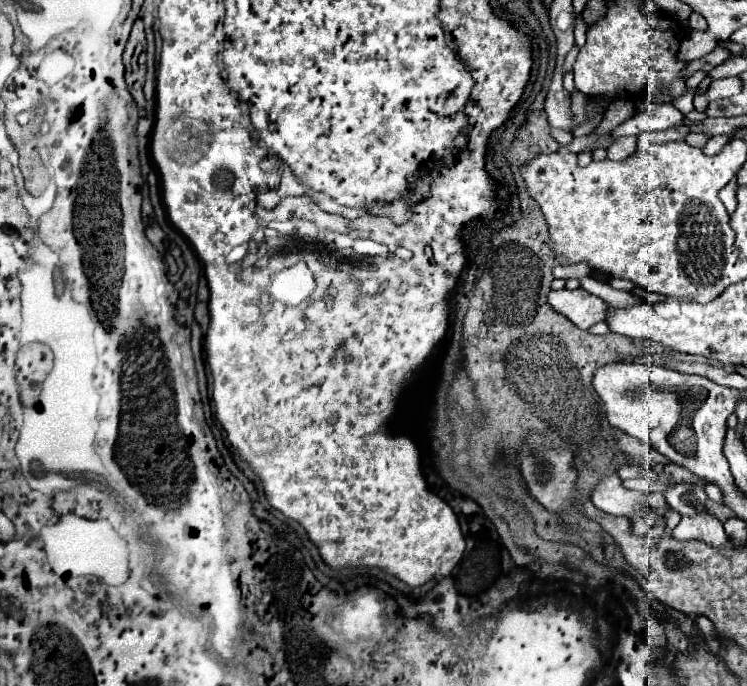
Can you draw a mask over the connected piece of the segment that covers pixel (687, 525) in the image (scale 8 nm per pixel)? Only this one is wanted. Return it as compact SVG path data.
M703 511L701 515L695 515L695 519L691 517L681 517L679 525L673 529L673 537L675 539L701 539L701 541L707 541L715 547L723 547L727 549L729 547L729 539L723 531L723 523L711 515L709 511Z

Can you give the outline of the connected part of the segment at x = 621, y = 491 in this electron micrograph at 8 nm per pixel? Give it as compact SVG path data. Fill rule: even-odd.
M617 473L605 477L591 493L591 503L595 507L599 507L605 513L611 515L623 515L627 519L631 519L633 523L633 533L637 535L647 535L649 525L647 521L639 515L639 511L649 509L649 505L645 503L645 495L633 489L623 487L623 481Z

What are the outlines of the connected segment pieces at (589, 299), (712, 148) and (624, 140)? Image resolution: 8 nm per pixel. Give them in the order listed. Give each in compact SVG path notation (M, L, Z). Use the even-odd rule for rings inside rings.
M585 289L551 291L547 301L555 311L565 315L579 329L589 329L591 325L603 321L609 311L609 303L587 293Z
M715 135L715 137L711 137L711 139L707 141L707 145L703 147L703 151L709 153L709 155L715 155L715 153L719 153L729 141L731 141L731 139L727 139L727 135Z
M619 137L613 141L613 145L607 149L609 159L627 159L637 151L637 137Z

